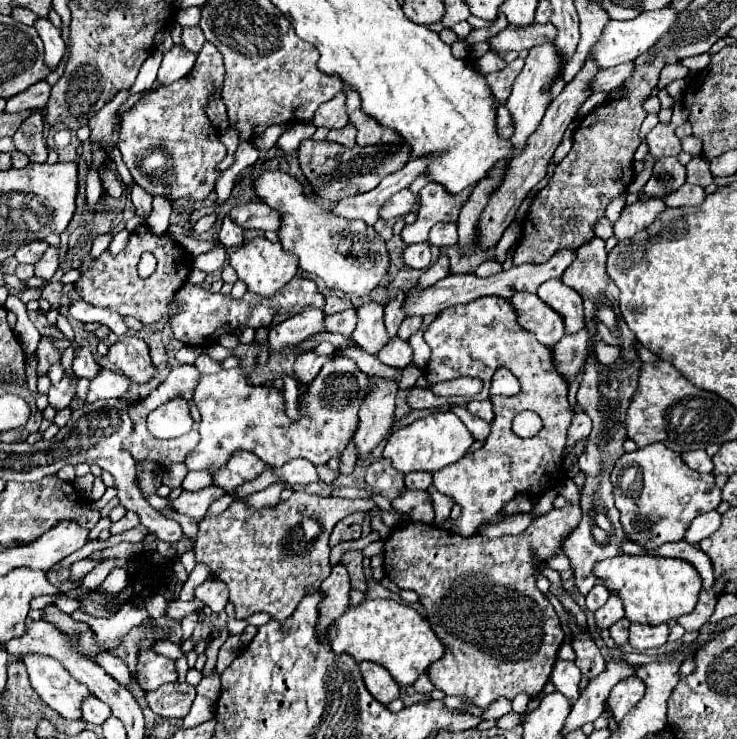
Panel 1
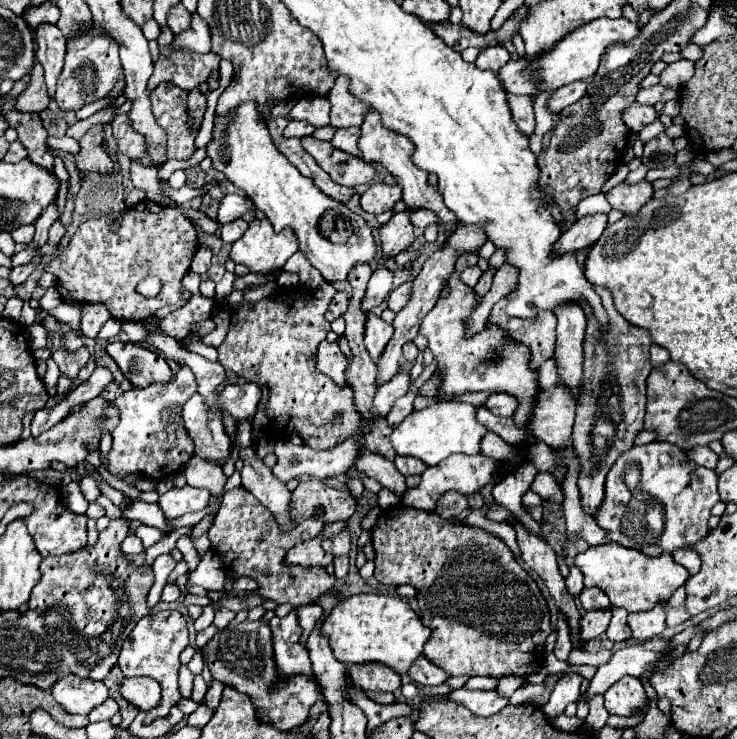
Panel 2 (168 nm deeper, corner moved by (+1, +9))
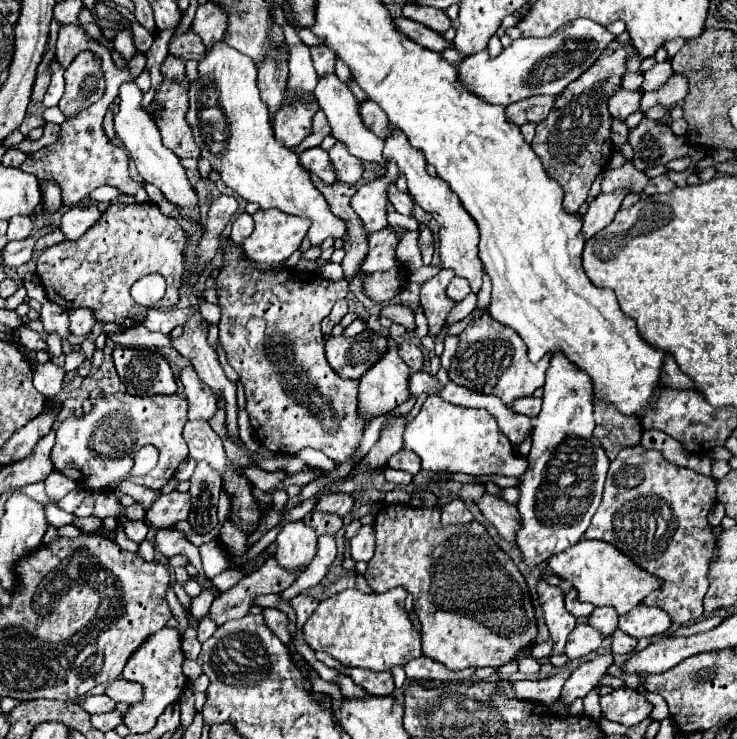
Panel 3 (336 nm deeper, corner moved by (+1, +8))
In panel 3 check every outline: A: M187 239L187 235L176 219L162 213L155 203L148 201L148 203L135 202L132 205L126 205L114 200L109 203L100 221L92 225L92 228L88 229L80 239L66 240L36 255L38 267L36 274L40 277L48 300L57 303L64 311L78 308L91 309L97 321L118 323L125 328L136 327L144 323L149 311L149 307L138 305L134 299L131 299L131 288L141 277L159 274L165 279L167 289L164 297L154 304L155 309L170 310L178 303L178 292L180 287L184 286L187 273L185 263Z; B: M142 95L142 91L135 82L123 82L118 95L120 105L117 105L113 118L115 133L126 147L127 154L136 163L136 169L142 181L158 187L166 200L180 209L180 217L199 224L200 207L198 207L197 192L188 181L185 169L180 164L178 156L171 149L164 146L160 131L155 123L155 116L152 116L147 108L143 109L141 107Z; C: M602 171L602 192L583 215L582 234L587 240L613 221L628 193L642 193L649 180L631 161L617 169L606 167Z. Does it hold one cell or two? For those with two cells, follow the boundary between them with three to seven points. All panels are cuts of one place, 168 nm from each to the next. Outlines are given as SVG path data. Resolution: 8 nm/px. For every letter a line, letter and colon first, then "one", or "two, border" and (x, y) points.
A: one
B: one
C: two, border (631, 191), (628, 187), (624, 187), (611, 192), (601, 193)

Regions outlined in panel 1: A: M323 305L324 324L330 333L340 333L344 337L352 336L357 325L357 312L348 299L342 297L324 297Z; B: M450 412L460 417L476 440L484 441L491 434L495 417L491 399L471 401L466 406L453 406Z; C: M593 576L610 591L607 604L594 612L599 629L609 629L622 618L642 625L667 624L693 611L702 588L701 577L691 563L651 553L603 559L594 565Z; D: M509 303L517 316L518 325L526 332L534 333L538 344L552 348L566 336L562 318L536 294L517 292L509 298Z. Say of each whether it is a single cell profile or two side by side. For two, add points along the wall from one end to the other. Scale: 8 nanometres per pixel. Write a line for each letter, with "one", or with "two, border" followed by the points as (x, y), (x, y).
A: two, border (352, 306), (332, 315), (324, 316)
B: two, border (466, 406), (470, 412), (490, 424)
C: two, border (610, 594), (613, 593), (621, 602), (624, 617)
D: one

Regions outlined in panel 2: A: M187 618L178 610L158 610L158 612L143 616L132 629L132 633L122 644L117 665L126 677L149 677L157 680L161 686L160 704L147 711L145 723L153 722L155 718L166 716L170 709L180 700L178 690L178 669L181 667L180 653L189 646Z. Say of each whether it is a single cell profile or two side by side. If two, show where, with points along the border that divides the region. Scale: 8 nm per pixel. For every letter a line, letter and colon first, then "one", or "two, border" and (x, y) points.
A: one

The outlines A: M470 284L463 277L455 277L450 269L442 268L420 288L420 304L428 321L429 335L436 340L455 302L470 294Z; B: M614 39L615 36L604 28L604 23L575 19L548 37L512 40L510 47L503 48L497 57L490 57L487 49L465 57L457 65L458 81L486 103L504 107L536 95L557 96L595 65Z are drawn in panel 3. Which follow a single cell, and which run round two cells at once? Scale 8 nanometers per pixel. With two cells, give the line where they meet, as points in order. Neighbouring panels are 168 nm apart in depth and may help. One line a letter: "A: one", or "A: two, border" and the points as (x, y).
A: two, border (454, 276), (449, 281), (445, 292), (448, 297), (455, 301)
B: one

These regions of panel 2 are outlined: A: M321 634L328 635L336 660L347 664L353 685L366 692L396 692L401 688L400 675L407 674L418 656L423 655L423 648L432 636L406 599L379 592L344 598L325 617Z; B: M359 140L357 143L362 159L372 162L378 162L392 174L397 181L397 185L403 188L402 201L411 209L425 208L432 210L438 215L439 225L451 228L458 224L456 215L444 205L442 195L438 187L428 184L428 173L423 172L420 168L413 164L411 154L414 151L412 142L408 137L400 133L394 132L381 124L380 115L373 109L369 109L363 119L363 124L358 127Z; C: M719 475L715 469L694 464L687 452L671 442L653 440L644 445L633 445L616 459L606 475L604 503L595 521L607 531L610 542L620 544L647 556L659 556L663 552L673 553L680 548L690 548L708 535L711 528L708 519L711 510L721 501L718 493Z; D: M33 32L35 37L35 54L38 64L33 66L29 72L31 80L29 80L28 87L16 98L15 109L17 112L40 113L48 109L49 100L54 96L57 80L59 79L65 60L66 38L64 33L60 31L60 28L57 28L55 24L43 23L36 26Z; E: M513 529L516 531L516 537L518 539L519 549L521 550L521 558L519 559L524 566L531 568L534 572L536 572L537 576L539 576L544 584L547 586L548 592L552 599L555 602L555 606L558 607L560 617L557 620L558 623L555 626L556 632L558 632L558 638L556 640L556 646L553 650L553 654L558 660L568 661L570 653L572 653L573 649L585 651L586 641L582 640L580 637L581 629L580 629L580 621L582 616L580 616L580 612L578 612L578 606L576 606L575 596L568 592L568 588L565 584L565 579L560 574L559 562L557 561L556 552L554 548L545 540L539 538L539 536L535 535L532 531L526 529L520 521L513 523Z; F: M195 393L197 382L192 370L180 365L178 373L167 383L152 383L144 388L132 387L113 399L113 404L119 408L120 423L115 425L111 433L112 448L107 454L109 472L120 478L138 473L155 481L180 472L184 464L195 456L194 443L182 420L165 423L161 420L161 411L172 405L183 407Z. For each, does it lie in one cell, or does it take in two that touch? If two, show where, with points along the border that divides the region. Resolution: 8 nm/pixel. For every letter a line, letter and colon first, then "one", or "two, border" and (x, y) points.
A: two, border (346, 663), (383, 663), (391, 667), (399, 675)
B: one
C: one
D: two, border (38, 63), (43, 70), (44, 86), (50, 97)
E: two, border (560, 616), (565, 619), (569, 628), (573, 648)
F: one

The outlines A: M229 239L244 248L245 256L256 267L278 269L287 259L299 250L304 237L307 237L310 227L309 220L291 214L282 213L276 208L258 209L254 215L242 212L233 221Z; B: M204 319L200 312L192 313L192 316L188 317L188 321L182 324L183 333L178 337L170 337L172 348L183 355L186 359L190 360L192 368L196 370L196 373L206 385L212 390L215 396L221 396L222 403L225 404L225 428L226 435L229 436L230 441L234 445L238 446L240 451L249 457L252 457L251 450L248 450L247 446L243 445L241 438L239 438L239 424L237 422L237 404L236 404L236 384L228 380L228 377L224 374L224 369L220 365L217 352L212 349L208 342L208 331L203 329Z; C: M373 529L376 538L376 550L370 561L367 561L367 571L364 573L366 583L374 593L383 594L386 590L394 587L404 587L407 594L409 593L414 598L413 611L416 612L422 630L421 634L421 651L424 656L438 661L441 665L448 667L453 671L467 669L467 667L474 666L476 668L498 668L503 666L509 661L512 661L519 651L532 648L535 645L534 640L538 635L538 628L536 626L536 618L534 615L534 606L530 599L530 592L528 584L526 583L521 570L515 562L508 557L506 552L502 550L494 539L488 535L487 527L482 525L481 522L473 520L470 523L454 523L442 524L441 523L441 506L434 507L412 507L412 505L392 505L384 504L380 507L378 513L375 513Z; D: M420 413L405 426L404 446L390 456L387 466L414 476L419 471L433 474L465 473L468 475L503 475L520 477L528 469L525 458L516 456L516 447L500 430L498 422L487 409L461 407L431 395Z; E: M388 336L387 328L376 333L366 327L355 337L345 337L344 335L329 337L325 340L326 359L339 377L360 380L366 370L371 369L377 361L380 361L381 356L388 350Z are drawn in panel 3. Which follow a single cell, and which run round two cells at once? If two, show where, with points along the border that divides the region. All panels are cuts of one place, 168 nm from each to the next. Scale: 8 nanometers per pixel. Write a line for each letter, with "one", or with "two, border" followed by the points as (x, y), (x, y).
A: two, border (252, 215), (251, 217), (254, 222), (253, 230), (240, 243)
B: one
C: one
D: two, border (403, 446), (407, 447), (419, 458), (421, 469)
E: one

